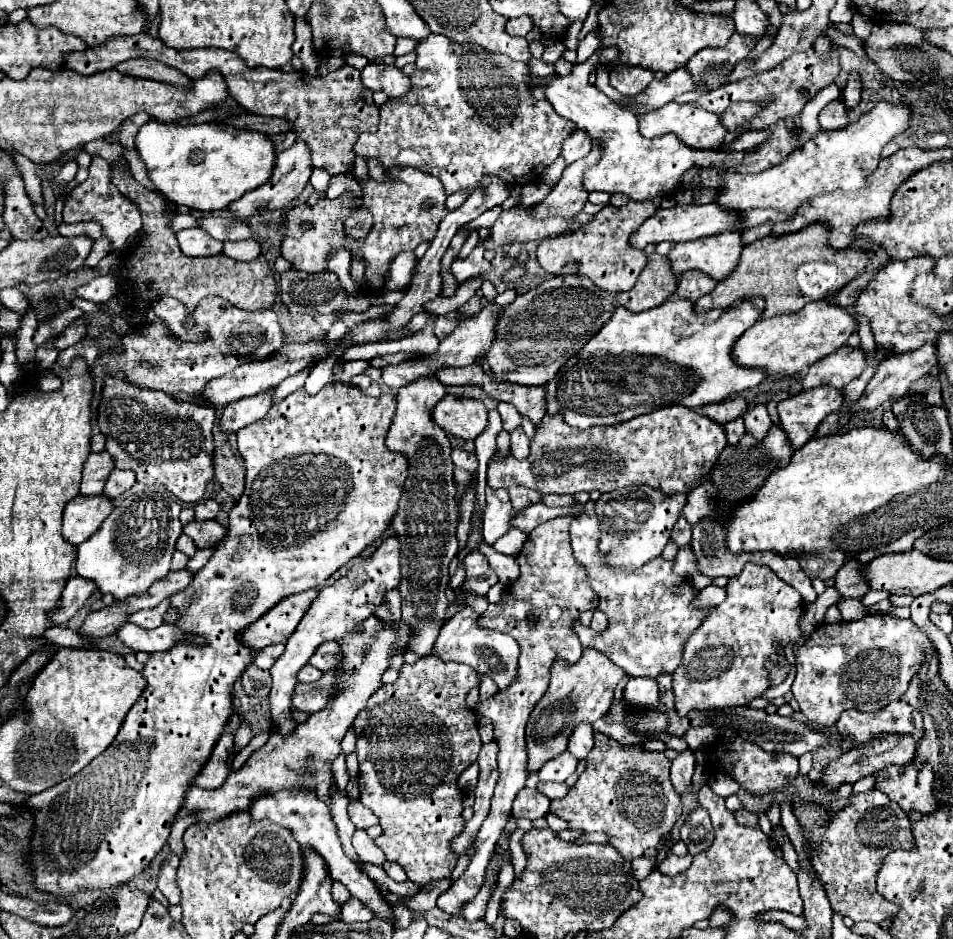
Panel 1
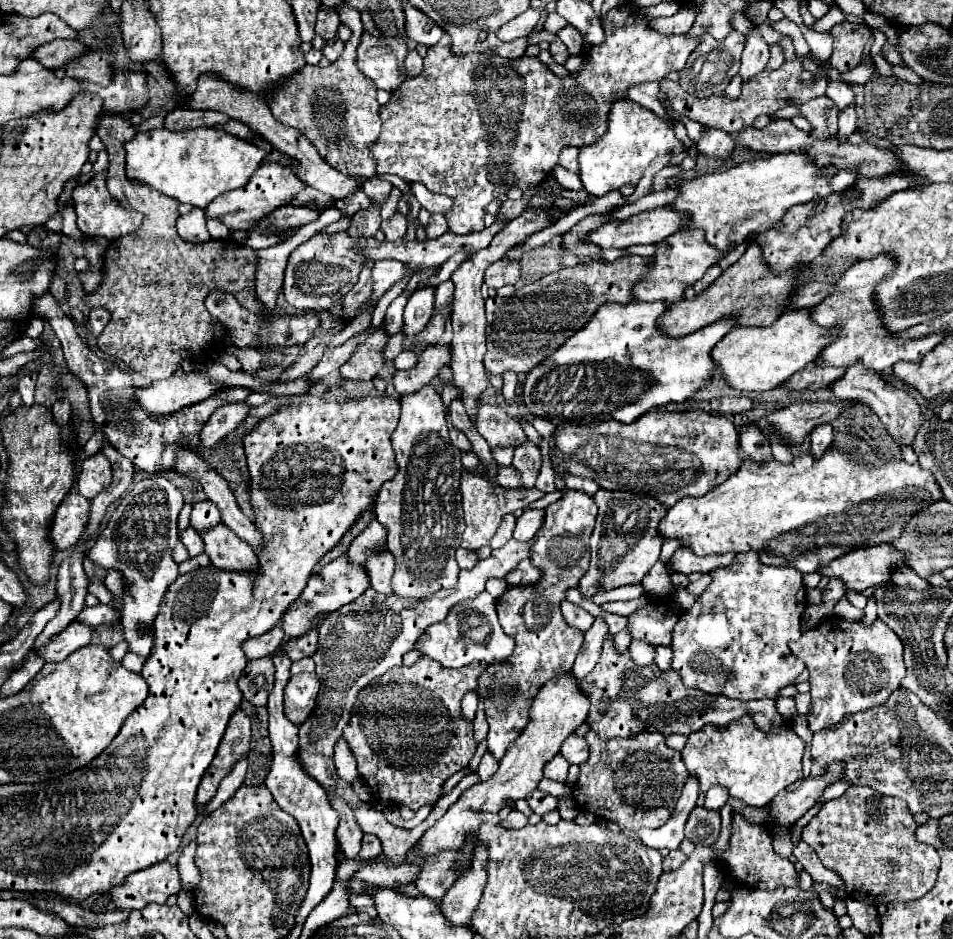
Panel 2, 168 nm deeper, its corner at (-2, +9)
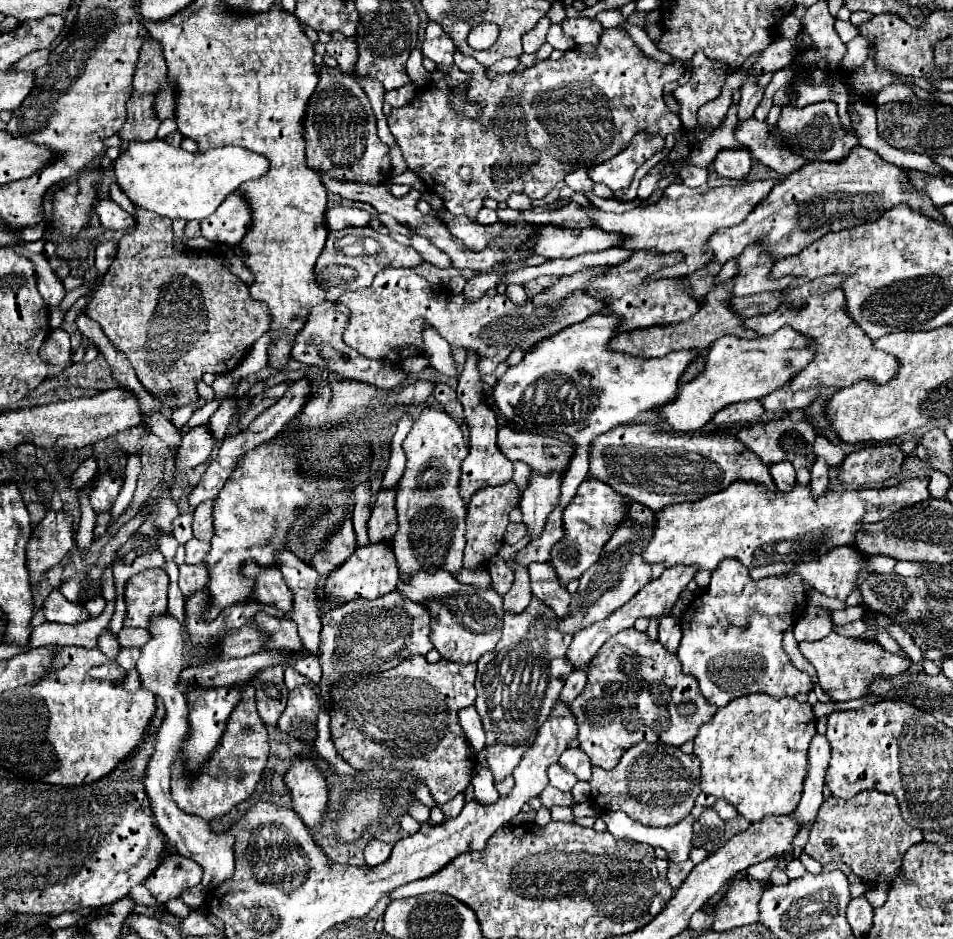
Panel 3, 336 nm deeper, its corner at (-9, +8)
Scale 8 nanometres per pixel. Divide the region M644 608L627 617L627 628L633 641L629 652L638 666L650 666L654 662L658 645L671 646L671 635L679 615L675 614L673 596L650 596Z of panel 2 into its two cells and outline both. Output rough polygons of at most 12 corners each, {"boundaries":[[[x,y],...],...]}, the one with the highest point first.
{"boundaries":[[[650,596],[627,617],[633,639],[671,646],[673,596]],[[633,639],[629,652],[638,666],[654,662],[655,648]]]}

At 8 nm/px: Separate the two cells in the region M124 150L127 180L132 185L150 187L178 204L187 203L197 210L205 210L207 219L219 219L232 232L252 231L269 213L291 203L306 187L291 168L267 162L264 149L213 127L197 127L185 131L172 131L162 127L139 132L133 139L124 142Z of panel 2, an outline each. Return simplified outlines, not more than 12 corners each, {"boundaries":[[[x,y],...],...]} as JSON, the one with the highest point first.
{"boundaries":[[[213,127],[124,142],[127,180],[205,210],[264,149]],[[262,162],[244,187],[206,206],[247,233],[306,187],[291,168]]]}

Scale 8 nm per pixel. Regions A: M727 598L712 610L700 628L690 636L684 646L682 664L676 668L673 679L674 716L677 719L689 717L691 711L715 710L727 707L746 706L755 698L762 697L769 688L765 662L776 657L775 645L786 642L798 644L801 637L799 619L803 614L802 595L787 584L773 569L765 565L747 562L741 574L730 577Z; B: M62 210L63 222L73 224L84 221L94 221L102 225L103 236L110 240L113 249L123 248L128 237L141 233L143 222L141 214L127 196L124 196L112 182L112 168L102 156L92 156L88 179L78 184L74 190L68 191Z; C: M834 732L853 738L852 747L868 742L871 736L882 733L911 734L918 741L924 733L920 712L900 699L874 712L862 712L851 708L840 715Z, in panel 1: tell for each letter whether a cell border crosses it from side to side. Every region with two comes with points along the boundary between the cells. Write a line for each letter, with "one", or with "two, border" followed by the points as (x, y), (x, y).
A: one
B: one
C: one

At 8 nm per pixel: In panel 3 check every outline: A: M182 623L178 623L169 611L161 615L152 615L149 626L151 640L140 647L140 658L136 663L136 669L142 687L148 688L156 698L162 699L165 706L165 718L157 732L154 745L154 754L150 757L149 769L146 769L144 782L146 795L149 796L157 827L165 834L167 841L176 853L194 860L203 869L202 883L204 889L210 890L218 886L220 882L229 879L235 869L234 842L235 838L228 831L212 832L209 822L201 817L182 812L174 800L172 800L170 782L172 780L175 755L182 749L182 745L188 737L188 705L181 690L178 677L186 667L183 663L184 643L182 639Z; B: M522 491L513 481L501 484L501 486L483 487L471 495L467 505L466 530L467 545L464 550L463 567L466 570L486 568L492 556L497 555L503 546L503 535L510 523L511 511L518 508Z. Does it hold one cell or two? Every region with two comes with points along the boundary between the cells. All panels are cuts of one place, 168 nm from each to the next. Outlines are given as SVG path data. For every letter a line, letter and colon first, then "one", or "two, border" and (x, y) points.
A: one
B: one

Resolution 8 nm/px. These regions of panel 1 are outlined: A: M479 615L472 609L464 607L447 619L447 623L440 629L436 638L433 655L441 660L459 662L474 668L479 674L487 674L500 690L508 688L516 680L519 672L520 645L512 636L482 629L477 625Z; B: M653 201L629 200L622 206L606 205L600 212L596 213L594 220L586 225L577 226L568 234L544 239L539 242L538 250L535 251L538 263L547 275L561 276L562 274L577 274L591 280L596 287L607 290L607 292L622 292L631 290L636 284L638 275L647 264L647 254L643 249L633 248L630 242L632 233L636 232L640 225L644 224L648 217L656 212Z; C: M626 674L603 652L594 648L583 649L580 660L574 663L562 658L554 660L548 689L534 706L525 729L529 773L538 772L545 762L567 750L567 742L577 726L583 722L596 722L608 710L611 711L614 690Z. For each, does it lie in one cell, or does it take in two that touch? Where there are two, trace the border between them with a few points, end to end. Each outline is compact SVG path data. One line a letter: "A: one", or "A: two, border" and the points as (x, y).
A: one
B: one
C: one

